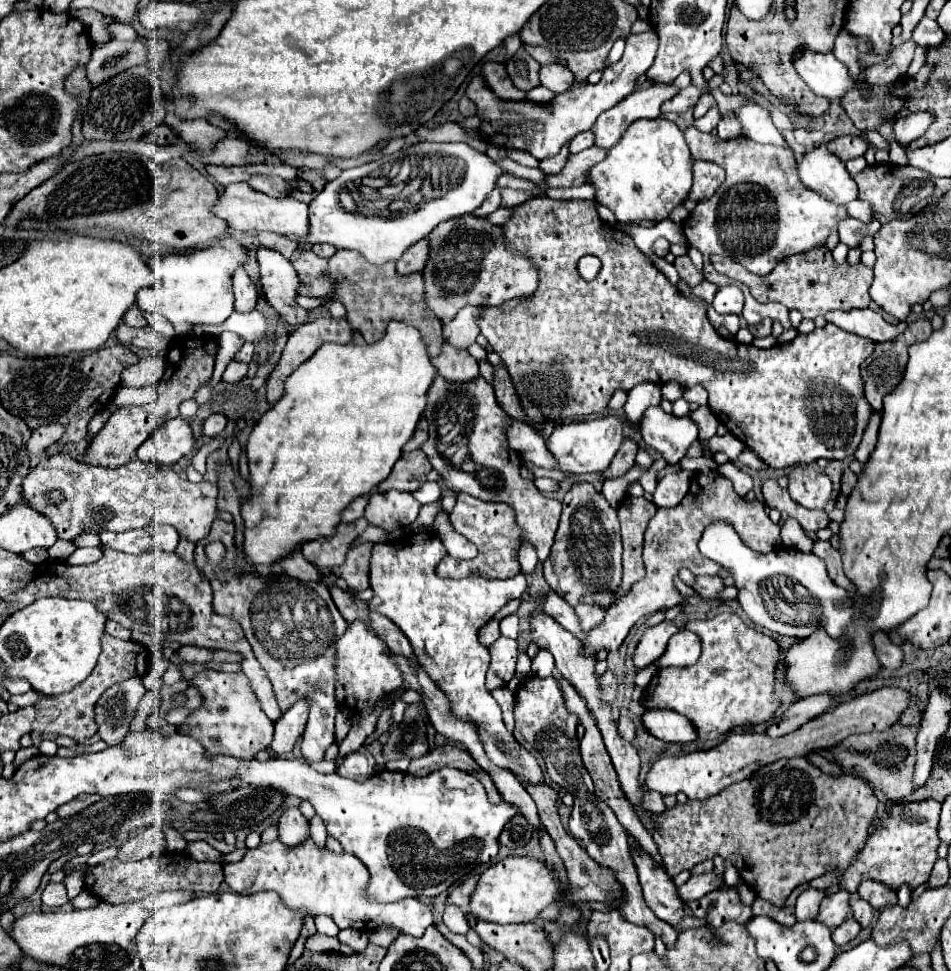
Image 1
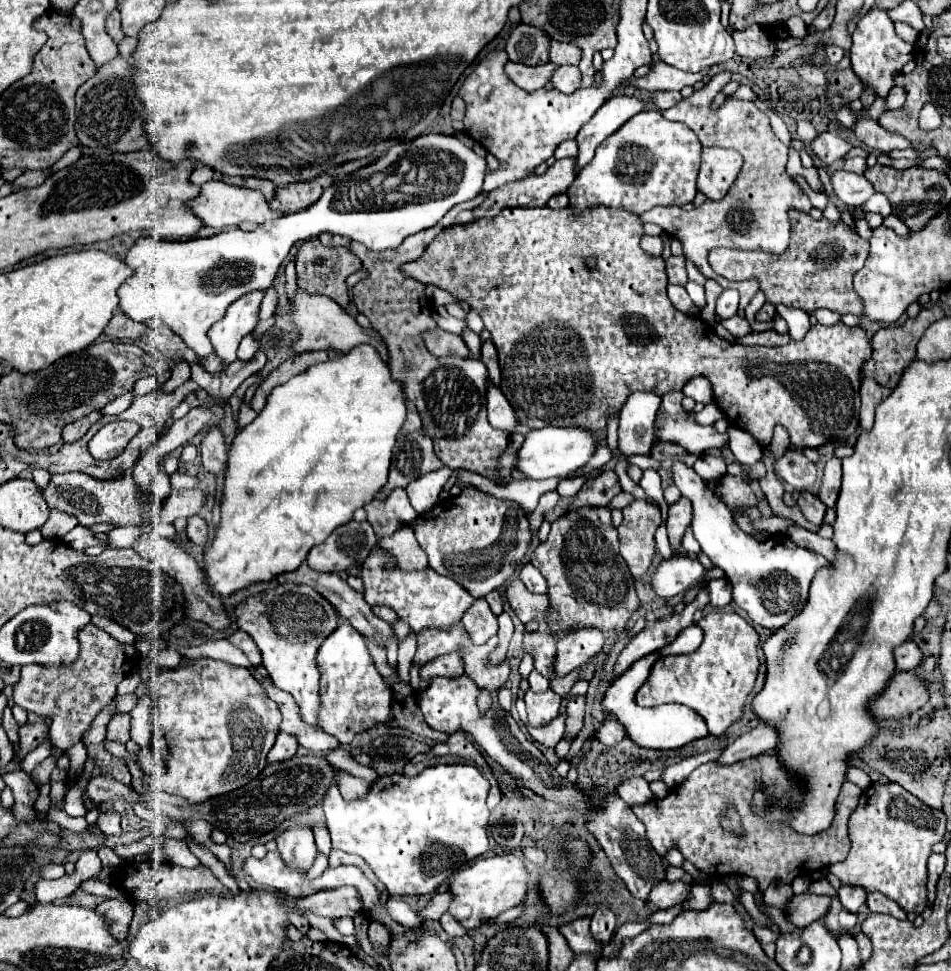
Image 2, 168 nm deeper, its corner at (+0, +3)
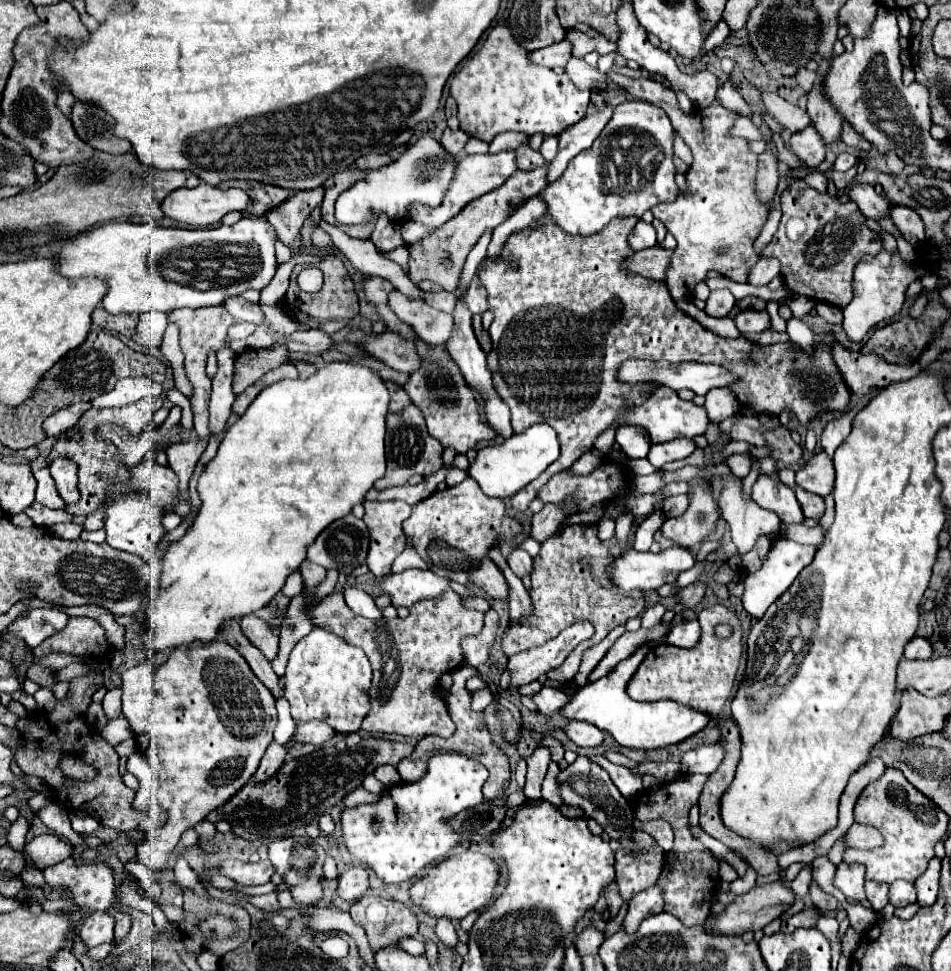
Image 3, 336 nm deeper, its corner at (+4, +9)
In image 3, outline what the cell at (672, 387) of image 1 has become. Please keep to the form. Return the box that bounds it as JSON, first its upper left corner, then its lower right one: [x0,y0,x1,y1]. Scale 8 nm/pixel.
[594,388,709,454]

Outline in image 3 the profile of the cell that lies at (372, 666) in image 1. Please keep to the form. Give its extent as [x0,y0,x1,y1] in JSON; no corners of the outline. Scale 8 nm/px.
[285,628,371,732]

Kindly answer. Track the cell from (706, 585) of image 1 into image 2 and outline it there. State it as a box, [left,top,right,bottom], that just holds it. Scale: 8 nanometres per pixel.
[653,554,705,598]

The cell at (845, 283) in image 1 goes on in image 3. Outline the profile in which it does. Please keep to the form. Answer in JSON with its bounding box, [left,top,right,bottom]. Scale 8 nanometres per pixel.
[763,180,881,308]

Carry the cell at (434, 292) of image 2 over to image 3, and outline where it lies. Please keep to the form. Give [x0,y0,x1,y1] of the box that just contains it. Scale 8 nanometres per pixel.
[370,214,405,252]

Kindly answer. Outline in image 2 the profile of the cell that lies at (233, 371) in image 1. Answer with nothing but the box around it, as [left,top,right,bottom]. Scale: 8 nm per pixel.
[237,334,259,362]

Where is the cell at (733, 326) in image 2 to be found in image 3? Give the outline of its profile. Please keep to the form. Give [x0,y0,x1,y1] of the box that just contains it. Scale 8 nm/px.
[733,310,771,334]

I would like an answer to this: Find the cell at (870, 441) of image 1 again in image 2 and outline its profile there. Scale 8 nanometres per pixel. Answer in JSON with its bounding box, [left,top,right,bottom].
[859,378,891,432]

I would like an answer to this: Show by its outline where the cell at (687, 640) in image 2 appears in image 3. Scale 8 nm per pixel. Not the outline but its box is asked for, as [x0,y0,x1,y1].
[669,620,701,648]

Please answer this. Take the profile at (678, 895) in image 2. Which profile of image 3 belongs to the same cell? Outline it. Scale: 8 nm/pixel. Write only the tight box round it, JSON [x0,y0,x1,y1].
[623,886,663,934]

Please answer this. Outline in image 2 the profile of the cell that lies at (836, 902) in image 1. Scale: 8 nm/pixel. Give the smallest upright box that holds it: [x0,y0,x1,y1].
[787,892,831,928]

